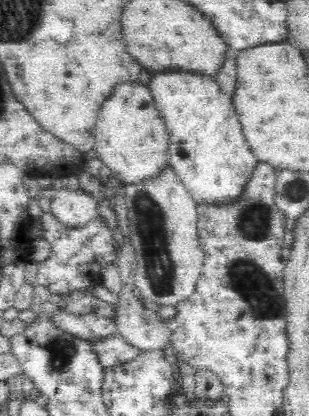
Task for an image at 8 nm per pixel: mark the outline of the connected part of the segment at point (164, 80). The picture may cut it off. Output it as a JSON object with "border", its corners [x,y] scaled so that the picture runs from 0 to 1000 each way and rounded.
{"border":[[[583,173],[498,180],[482,200],[547,317],[547,394],[634,495],[738,498],[786,476],[835,380],[783,322],[764,264],[702,197]]]}

